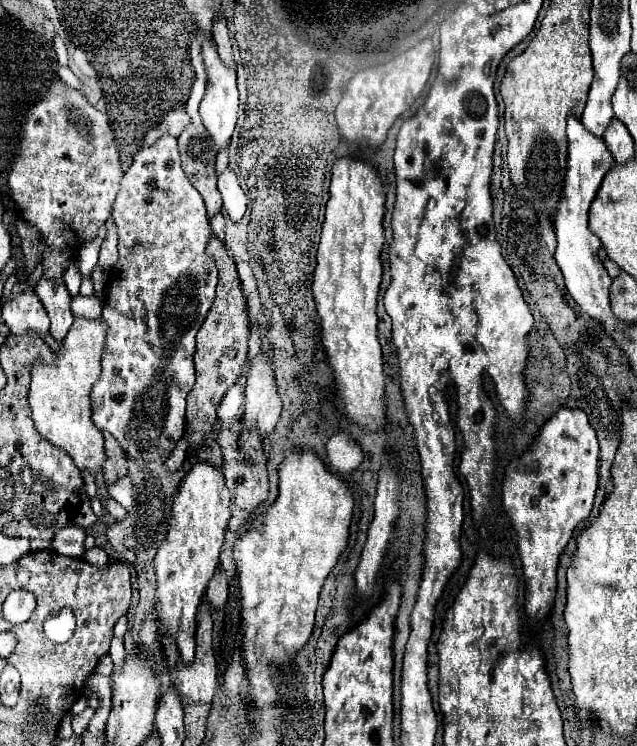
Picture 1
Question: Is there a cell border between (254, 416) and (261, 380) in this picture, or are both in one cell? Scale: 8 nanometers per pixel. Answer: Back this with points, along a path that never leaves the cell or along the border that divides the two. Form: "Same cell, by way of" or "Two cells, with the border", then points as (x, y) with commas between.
Same cell, by way of (254, 398)

